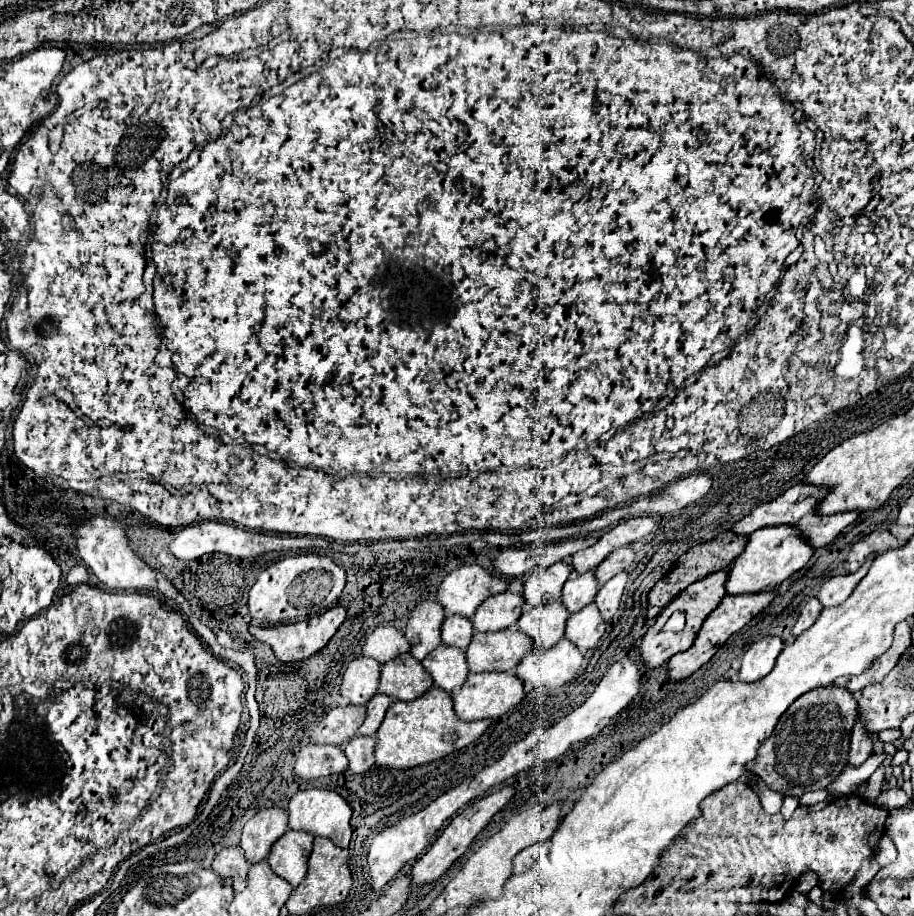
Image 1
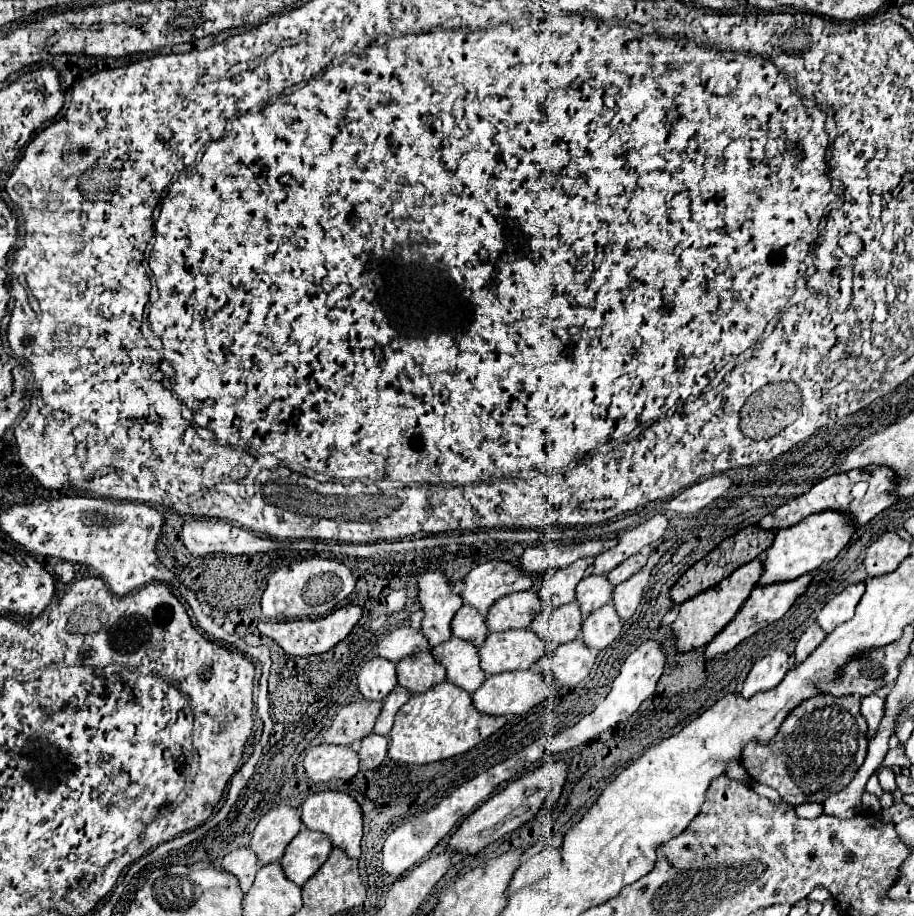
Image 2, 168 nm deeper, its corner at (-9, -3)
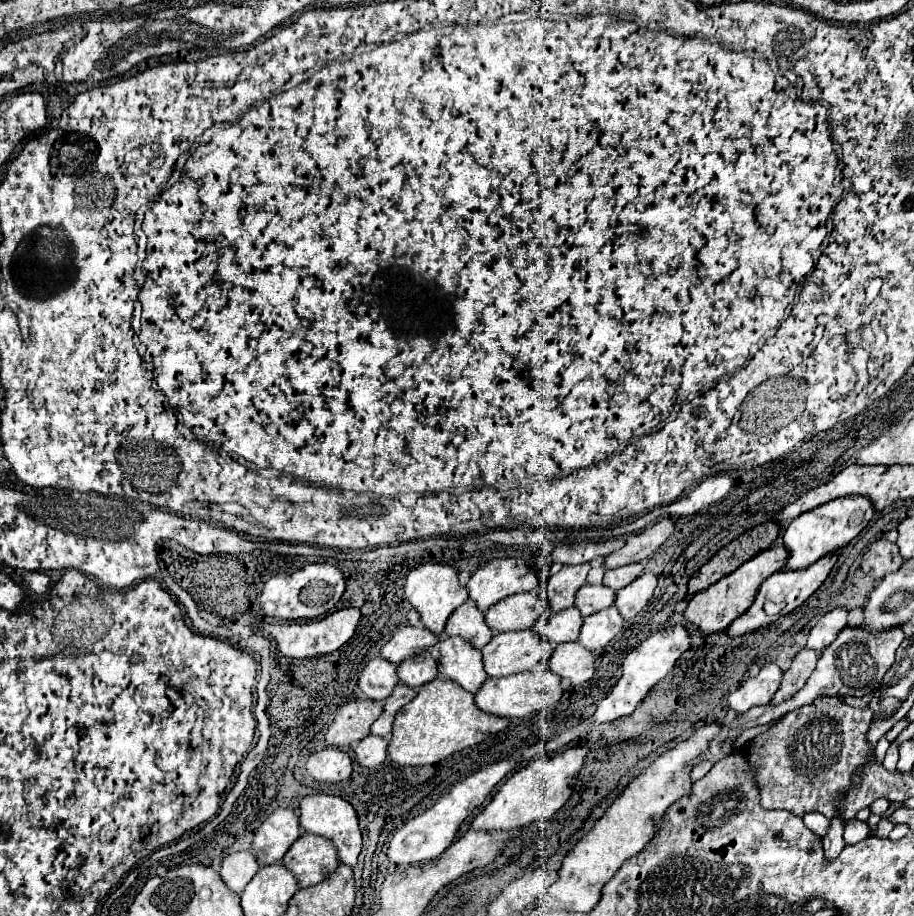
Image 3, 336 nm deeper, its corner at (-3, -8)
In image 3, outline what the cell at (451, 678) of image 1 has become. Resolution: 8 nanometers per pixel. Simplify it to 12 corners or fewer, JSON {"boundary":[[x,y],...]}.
{"boundary":[[463,638],[431,648],[439,674],[477,692],[487,680],[481,650]]}

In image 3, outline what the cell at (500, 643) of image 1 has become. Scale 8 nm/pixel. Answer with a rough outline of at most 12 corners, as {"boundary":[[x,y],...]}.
{"boundary":[[535,630],[501,632],[481,650],[493,678],[551,658]]}

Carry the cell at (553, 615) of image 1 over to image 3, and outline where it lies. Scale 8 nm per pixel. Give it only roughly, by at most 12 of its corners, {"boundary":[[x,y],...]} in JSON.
{"boundary":[[575,606],[535,622],[553,644],[577,640],[583,616]]}

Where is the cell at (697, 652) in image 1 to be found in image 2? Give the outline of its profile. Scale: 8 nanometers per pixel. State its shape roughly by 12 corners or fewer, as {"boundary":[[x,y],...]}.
{"boundary":[[815,573],[755,587],[705,659],[731,651],[781,619]]}

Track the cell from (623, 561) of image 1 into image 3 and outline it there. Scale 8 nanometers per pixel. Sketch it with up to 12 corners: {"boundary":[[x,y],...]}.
{"boundary":[[645,564],[605,570],[603,584],[621,590],[643,574]]}

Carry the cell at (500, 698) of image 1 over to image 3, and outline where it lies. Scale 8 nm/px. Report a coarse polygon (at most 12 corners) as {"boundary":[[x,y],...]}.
{"boundary":[[551,670],[487,678],[475,704],[521,718],[561,698]]}

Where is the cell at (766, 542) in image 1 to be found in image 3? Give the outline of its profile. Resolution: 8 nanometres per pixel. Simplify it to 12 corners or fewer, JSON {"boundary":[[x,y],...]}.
{"boundary":[[857,494],[797,516],[783,532],[785,568],[843,548],[875,516]]}

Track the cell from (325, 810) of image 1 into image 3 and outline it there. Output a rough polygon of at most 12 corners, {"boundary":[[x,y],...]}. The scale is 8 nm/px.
{"boundary":[[331,794],[305,796],[305,832],[333,840],[341,862],[357,864],[357,812]]}

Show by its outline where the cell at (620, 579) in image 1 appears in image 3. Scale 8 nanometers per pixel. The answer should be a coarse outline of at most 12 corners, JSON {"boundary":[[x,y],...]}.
{"boundary":[[647,572],[619,590],[615,606],[625,620],[639,614],[657,588]]}

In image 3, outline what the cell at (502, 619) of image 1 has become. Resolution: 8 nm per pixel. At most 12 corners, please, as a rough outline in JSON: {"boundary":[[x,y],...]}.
{"boundary":[[533,592],[493,604],[487,626],[497,632],[525,630],[549,608]]}

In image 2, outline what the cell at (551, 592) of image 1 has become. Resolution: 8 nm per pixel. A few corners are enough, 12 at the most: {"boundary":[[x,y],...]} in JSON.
{"boundary":[[587,561],[559,569],[541,587],[543,601],[561,607],[575,601]]}

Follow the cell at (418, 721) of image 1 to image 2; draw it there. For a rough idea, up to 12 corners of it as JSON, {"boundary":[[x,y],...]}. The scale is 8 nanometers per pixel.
{"boundary":[[449,681],[395,715],[389,759],[461,755],[505,725]]}

